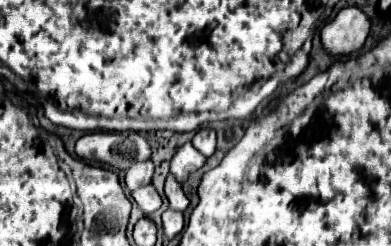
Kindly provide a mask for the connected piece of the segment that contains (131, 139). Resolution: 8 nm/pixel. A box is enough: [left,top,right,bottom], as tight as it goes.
[76,132,150,170]

